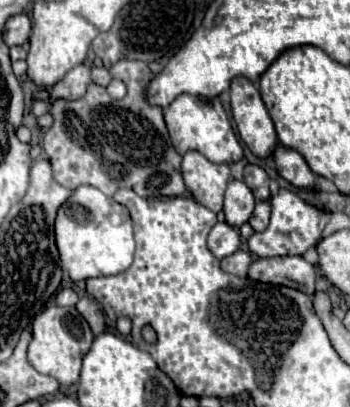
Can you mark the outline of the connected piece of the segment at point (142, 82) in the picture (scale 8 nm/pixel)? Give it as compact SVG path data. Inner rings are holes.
M119 60L113 70L113 74L127 74L127 96L123 100L113 100L103 86L91 84L87 94L75 102L55 102L51 106L51 114L55 118L53 126L43 136L43 150L49 156L49 162L53 166L55 180L75 190L81 184L89 184L99 188L103 194L113 196L119 188L131 188L139 196L181 196L185 192L185 182L181 176L181 156L175 152L167 128L163 126L163 112L159 112L159 106L151 106L145 100L145 92L149 82L153 80L153 72L149 66L141 60Z

